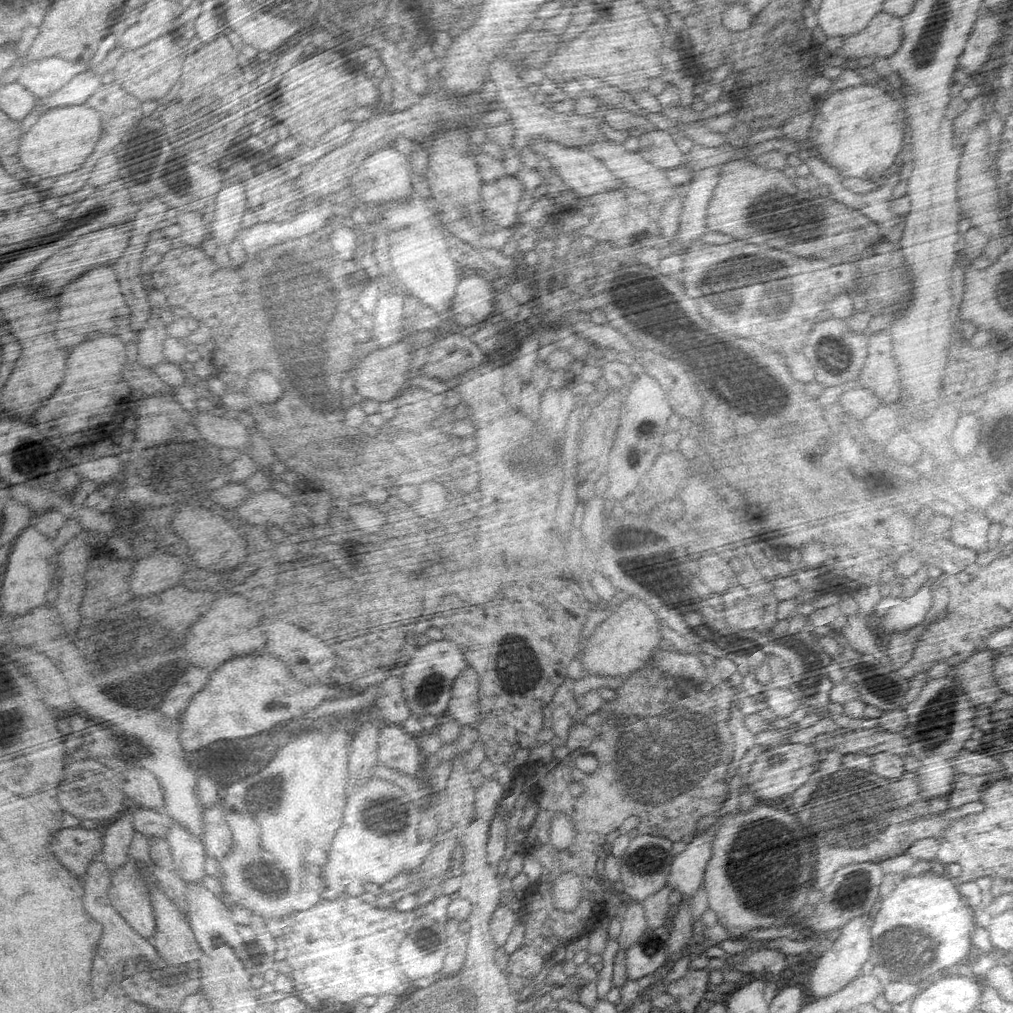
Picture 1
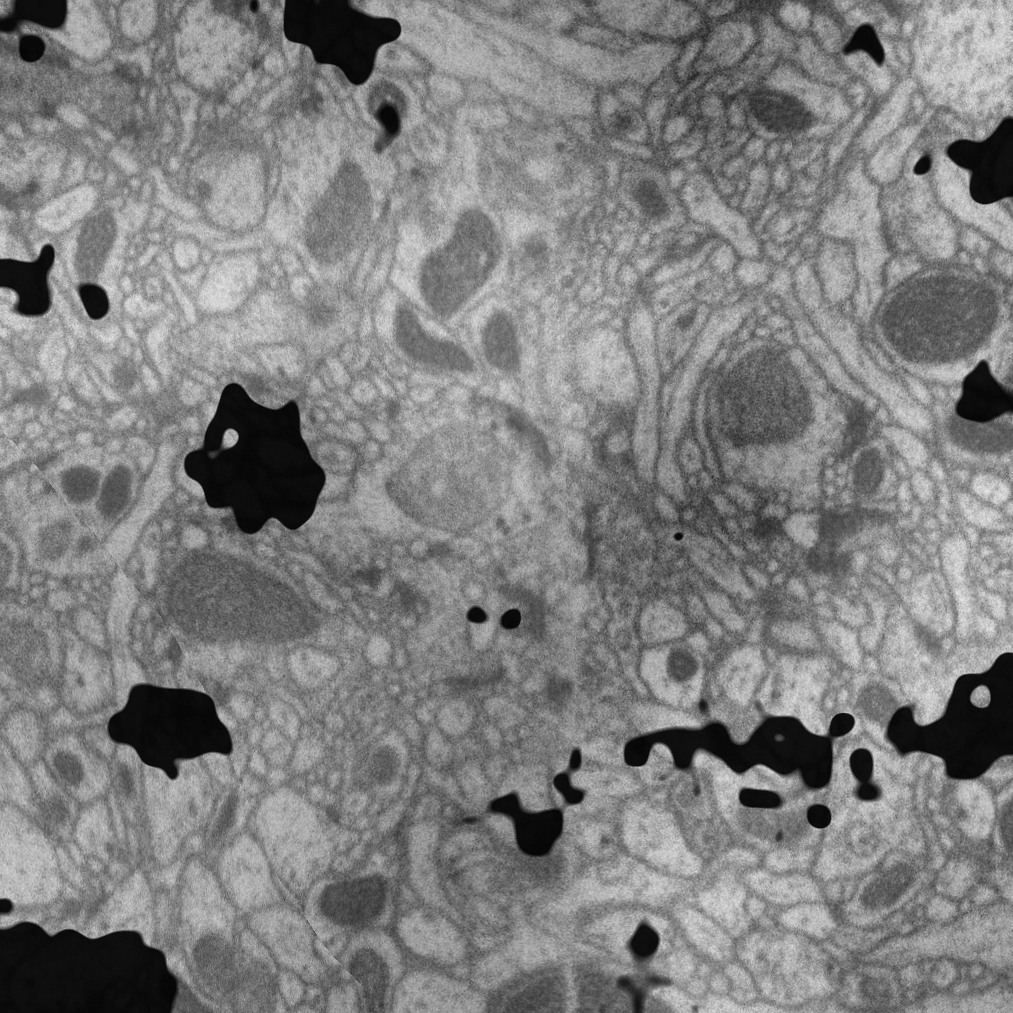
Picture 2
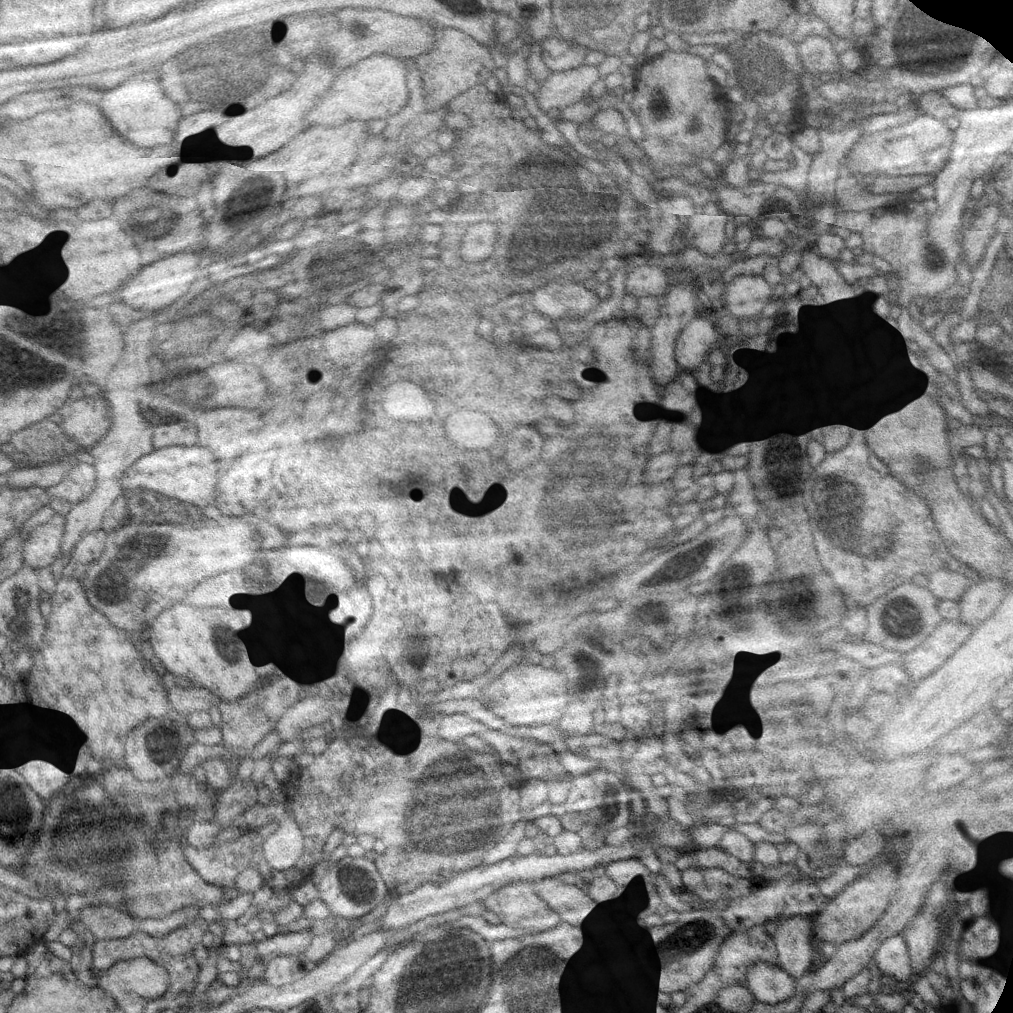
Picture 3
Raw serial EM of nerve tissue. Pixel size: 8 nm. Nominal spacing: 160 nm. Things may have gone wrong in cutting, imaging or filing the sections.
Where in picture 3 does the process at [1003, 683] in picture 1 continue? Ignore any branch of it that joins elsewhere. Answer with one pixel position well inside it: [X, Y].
[768, 985]

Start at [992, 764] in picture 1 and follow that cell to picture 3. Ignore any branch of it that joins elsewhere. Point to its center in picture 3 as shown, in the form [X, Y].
[571, 906]

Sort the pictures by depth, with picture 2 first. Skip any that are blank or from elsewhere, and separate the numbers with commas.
2, 3, 1

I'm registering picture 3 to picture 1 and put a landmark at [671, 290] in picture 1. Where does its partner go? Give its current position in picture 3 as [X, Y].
[807, 474]

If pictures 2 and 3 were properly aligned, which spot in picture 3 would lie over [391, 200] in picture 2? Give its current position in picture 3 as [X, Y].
[824, 578]

